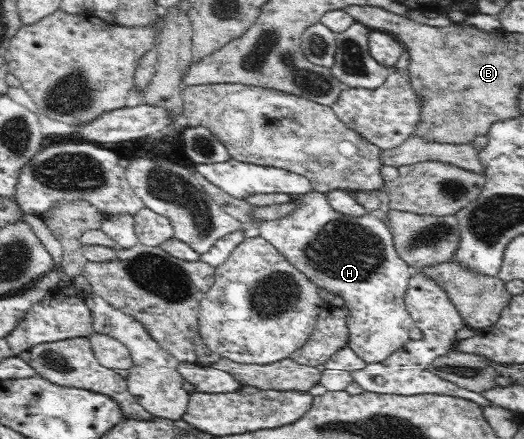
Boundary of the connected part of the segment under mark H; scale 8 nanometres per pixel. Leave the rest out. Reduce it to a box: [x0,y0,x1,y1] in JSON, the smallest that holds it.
[258,191,415,364]

